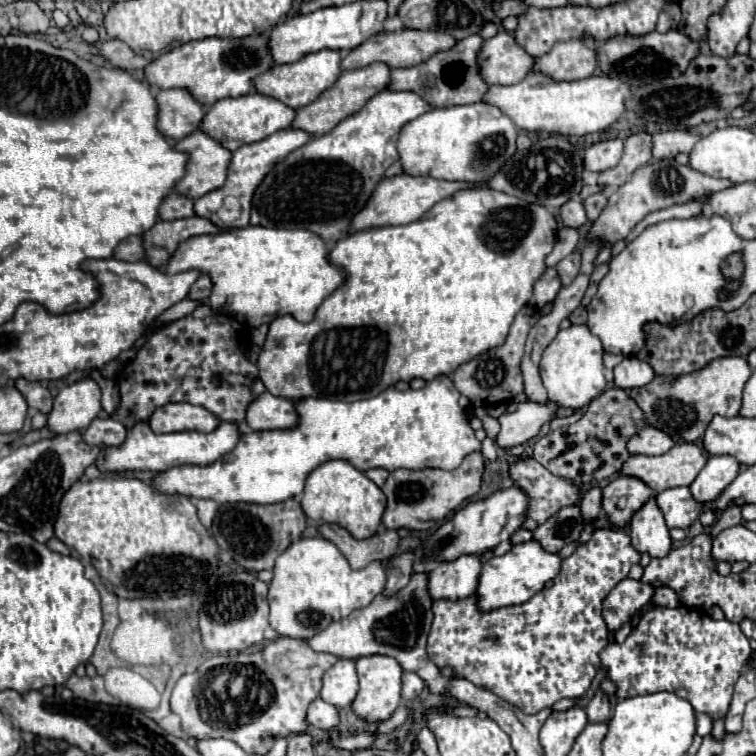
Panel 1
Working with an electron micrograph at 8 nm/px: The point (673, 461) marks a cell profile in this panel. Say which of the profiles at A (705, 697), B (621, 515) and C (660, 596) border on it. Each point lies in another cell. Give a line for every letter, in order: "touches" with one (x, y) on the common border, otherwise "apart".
A: apart
B: touches (640, 480)
C: apart

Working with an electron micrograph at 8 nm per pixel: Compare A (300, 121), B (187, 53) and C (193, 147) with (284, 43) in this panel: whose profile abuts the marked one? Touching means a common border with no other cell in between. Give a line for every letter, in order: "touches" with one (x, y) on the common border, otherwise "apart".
A: apart
B: touches (268, 49)
C: apart

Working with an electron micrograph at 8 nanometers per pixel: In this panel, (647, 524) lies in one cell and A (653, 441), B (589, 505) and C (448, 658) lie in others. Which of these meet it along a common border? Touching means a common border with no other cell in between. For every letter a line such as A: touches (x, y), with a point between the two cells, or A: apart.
A: apart
B: apart
C: touches (630, 543)

